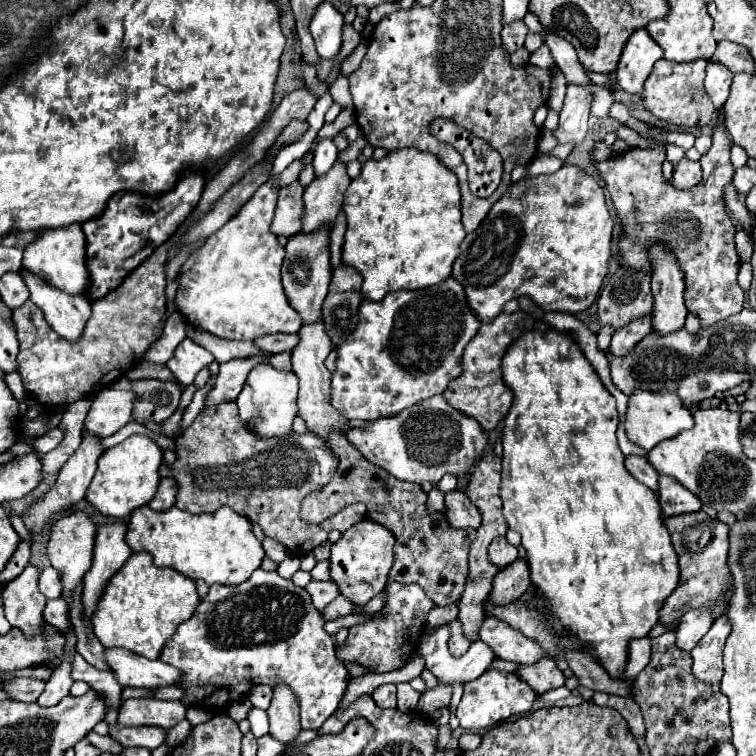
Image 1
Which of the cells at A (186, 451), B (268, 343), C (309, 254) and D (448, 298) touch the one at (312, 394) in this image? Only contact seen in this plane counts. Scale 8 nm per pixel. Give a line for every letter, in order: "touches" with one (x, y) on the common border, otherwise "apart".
A: touches (318, 437)
B: touches (298, 342)
C: touches (311, 323)
D: touches (330, 400)

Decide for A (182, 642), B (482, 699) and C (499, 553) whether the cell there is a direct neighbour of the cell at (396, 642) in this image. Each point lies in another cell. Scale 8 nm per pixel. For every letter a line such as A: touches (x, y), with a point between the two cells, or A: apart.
A: touches (337, 656)
B: apart
C: apart

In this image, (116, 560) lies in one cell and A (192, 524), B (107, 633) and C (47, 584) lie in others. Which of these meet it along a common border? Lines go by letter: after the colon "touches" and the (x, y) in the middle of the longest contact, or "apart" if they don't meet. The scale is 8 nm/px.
A: touches (126, 540)
B: touches (105, 587)
C: apart

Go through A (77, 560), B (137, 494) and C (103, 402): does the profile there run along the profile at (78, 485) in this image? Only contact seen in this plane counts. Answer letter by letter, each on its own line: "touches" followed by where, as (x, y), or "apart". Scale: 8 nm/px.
A: touches (57, 517)
B: touches (94, 473)
C: touches (94, 434)

